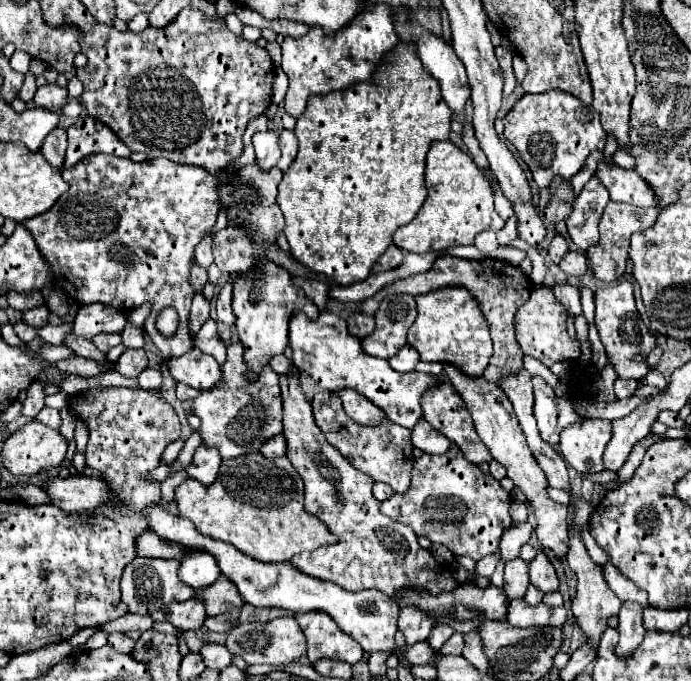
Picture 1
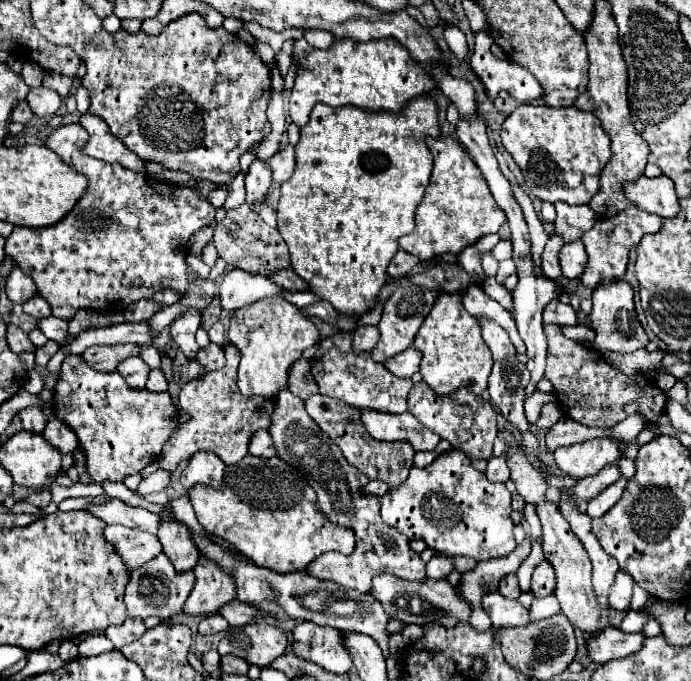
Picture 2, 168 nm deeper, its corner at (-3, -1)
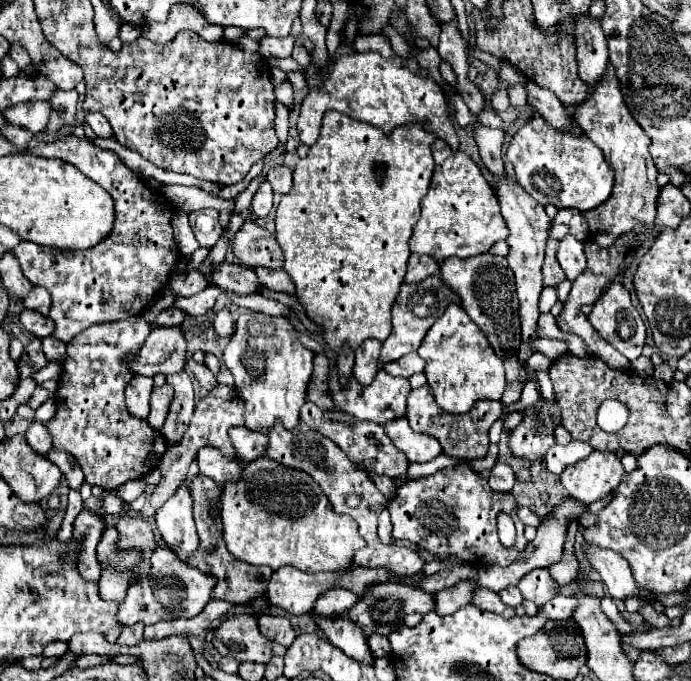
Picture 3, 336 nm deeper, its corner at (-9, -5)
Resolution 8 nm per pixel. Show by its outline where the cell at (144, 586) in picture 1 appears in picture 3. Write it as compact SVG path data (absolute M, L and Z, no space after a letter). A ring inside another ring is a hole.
M157 547L151 557L151 573L139 581L133 583L127 591L127 599L119 607L119 623L125 627L135 625L137 621L151 625L157 621L171 621L179 617L195 617L207 601L211 599L211 591L215 587L215 577L201 573L195 567L189 567L187 563L179 561L169 549Z

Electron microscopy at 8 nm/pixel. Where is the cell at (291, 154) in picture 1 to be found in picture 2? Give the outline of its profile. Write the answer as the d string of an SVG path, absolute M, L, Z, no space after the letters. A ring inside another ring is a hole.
M285 145L281 151L277 151L269 159L269 165L273 167L273 179L277 183L287 181L293 175L293 169L295 169L295 147L293 145Z

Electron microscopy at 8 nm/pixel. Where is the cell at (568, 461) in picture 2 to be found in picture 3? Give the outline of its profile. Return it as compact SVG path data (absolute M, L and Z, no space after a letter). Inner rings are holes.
M593 451L589 457L569 465L561 475L561 485L575 501L589 505L611 493L625 475L621 459L609 451Z

